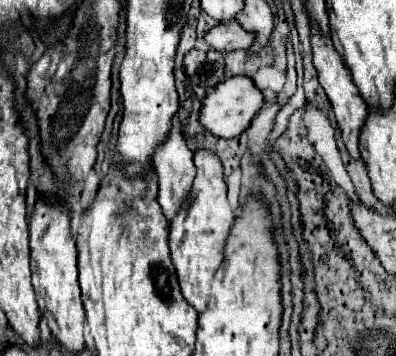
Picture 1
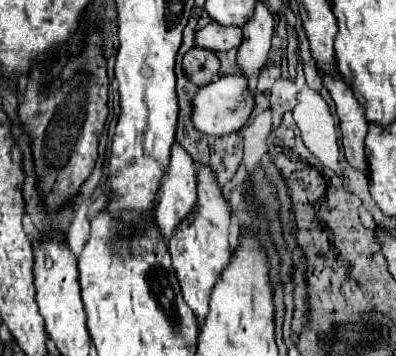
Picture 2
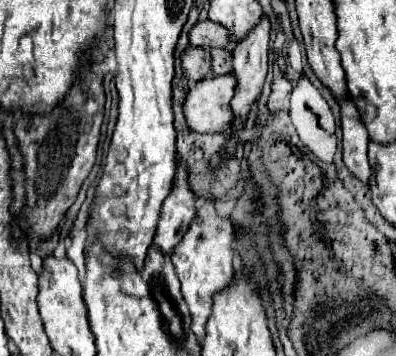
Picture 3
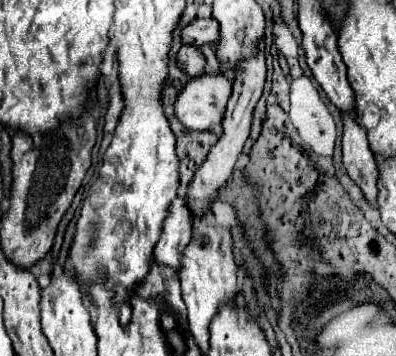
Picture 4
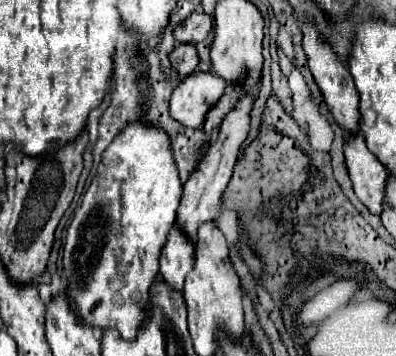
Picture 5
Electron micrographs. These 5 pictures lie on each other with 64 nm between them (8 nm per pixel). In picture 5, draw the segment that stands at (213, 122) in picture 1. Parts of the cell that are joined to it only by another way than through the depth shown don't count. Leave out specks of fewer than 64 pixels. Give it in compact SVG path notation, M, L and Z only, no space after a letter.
M192 72L172 92L170 116L188 128L202 128L212 102L220 98L226 84L212 72Z

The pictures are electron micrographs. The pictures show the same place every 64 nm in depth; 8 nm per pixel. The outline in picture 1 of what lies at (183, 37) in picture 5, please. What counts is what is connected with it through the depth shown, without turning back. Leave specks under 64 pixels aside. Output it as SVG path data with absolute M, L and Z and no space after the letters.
M238 22L232 24L218 24L204 34L204 44L218 52L230 52L236 48L248 48L252 44L252 36L240 28Z

